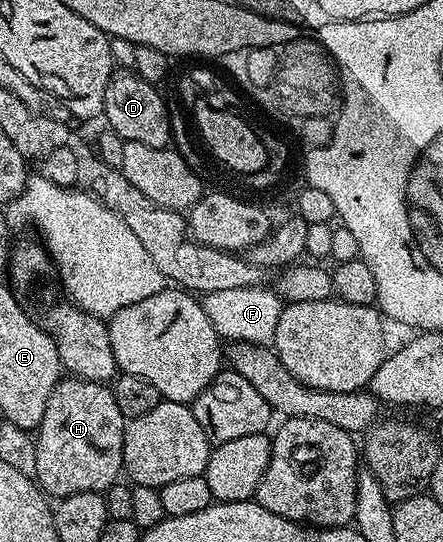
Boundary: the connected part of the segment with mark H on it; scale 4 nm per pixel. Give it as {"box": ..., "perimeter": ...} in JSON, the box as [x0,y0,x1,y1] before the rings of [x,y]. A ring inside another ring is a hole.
{"box":[35,378,126,497],"perimeter":[[[62,378],[55,385],[51,397],[47,397],[47,413],[43,413],[43,421],[35,432],[35,479],[46,496],[64,497],[88,491],[104,493],[111,484],[118,482],[123,471],[121,462],[126,422],[123,413],[119,413],[119,405],[115,405],[112,386],[86,379]]]}

